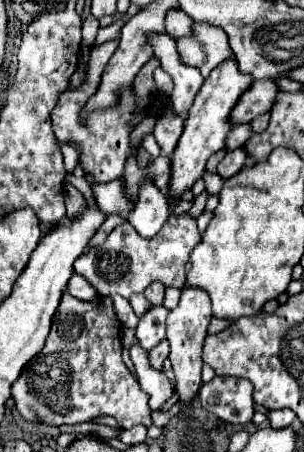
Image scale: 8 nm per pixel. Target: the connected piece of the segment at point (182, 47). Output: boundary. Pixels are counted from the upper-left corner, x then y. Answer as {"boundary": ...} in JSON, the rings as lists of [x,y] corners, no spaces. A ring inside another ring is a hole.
{"boundary":[[[194,23],[194,35],[190,35],[190,39],[178,39],[176,47],[182,63],[198,67],[204,77],[222,61],[234,59],[228,35],[208,23]]]}

